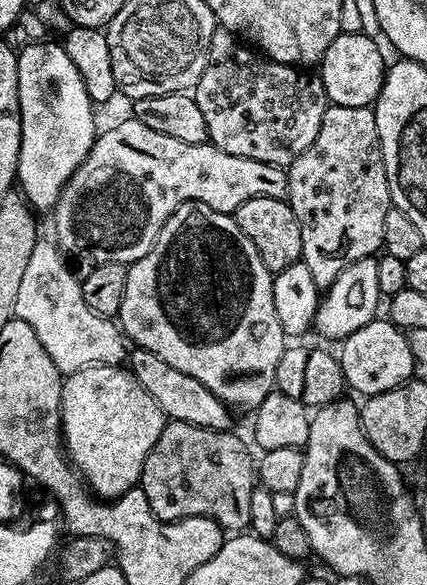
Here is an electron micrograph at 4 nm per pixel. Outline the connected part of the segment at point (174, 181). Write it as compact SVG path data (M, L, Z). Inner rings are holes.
M135 119L120 121L97 136L92 150L74 171L74 175L62 187L56 208L51 214L56 224L54 240L65 258L77 261L83 267L102 263L122 263L130 266L154 247L158 231L166 219L182 203L201 201L214 211L235 214L236 208L246 199L255 197L283 197L288 195L288 174L279 165L262 163L258 159L246 159L242 155L230 155L217 145L205 143L182 143L182 139L170 139L162 131L146 127L146 123Z

